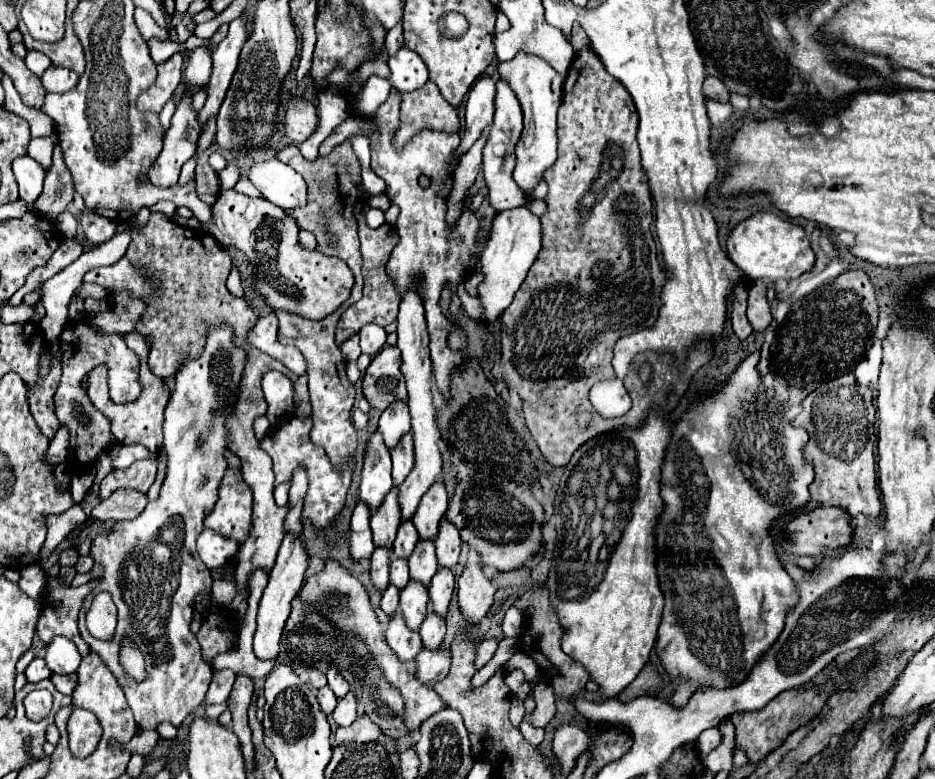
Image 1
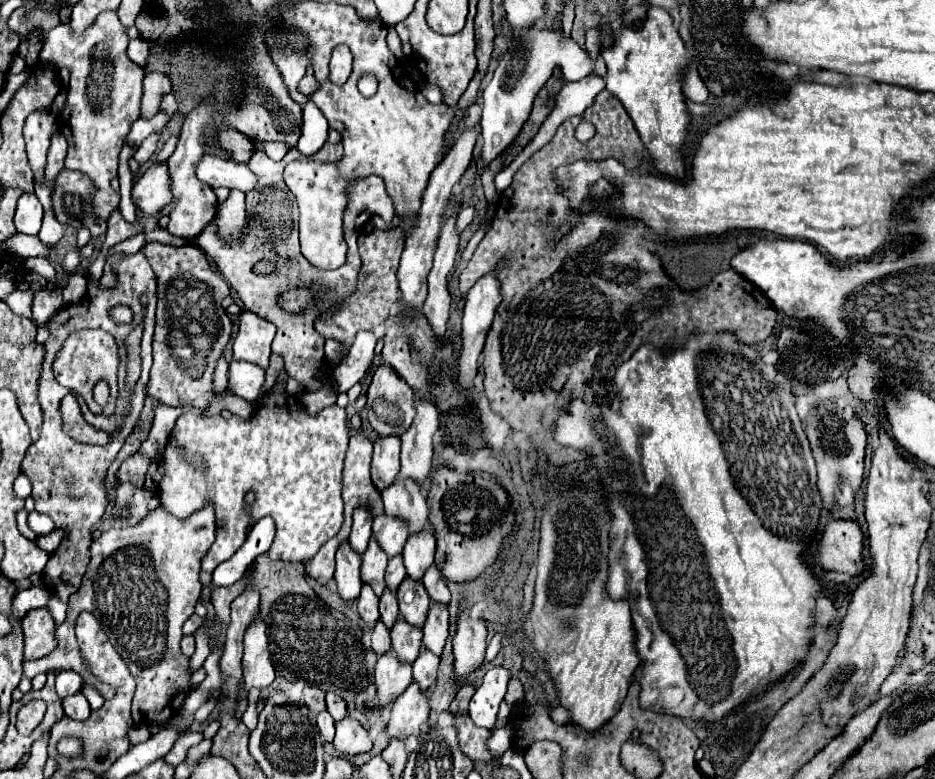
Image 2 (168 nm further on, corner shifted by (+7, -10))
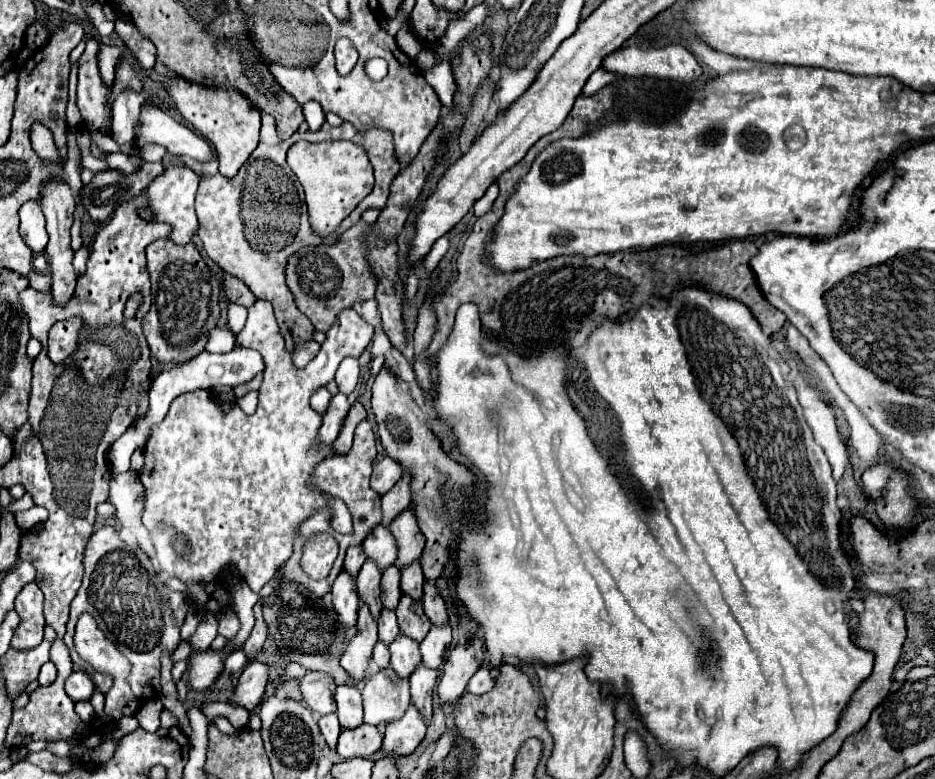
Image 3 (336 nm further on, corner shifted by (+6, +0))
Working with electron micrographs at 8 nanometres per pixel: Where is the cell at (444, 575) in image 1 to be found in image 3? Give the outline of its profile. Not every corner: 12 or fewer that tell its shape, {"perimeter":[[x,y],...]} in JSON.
{"perimeter":[[450,624],[432,626],[420,642],[422,662],[438,668],[450,644]]}

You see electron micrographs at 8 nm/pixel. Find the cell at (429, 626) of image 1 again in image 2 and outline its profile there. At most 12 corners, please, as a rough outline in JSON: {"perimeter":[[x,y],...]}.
{"perimeter":[[423,650],[413,662],[413,682],[427,692],[437,678],[439,658]]}

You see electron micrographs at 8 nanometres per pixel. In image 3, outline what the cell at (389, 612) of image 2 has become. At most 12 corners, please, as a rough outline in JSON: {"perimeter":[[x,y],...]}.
{"perimeter":[[384,608],[378,638],[390,644],[400,634],[396,612]]}

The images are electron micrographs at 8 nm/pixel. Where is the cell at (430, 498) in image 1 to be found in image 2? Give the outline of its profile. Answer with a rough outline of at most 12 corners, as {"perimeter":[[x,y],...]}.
{"perimeter":[[429,528],[409,536],[403,550],[407,578],[421,582],[433,564]]}

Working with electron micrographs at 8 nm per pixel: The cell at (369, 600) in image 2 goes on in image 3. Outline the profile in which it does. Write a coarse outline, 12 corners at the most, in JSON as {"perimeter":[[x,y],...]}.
{"perimeter":[[368,604],[358,610],[358,634],[350,640],[340,666],[352,684],[366,676],[378,640]]}

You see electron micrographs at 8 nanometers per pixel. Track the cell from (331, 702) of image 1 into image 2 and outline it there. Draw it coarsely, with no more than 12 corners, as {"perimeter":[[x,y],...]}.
{"perimeter":[[327,710],[317,716],[325,742],[335,736],[335,722]]}

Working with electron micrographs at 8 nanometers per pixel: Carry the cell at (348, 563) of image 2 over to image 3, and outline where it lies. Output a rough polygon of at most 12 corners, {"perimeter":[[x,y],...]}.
{"perimeter":[[342,570],[332,584],[332,608],[342,626],[356,624],[356,578]]}

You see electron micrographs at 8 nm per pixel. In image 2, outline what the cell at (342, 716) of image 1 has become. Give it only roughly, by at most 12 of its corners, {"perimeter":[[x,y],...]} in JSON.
{"perimeter":[[357,720],[337,722],[333,746],[341,756],[371,752],[373,740]]}

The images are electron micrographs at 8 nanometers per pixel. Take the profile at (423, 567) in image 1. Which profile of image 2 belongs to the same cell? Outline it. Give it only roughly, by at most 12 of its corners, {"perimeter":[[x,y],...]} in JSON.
{"perimeter":[[405,578],[397,590],[399,612],[423,628],[431,600],[423,584]]}

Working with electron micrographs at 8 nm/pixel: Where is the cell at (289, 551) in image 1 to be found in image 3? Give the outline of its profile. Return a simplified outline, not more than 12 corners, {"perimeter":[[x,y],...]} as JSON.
{"perimeter":[[252,660],[236,684],[232,704],[254,710],[270,666]]}

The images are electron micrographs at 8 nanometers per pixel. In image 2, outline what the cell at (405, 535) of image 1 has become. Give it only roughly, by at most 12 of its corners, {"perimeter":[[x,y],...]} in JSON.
{"perimeter":[[403,558],[389,560],[385,584],[397,592],[405,580]]}

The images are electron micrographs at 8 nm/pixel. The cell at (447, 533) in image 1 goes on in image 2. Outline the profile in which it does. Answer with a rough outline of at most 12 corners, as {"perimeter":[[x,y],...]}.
{"perimeter":[[435,564],[425,572],[431,602],[449,604],[451,596]]}

